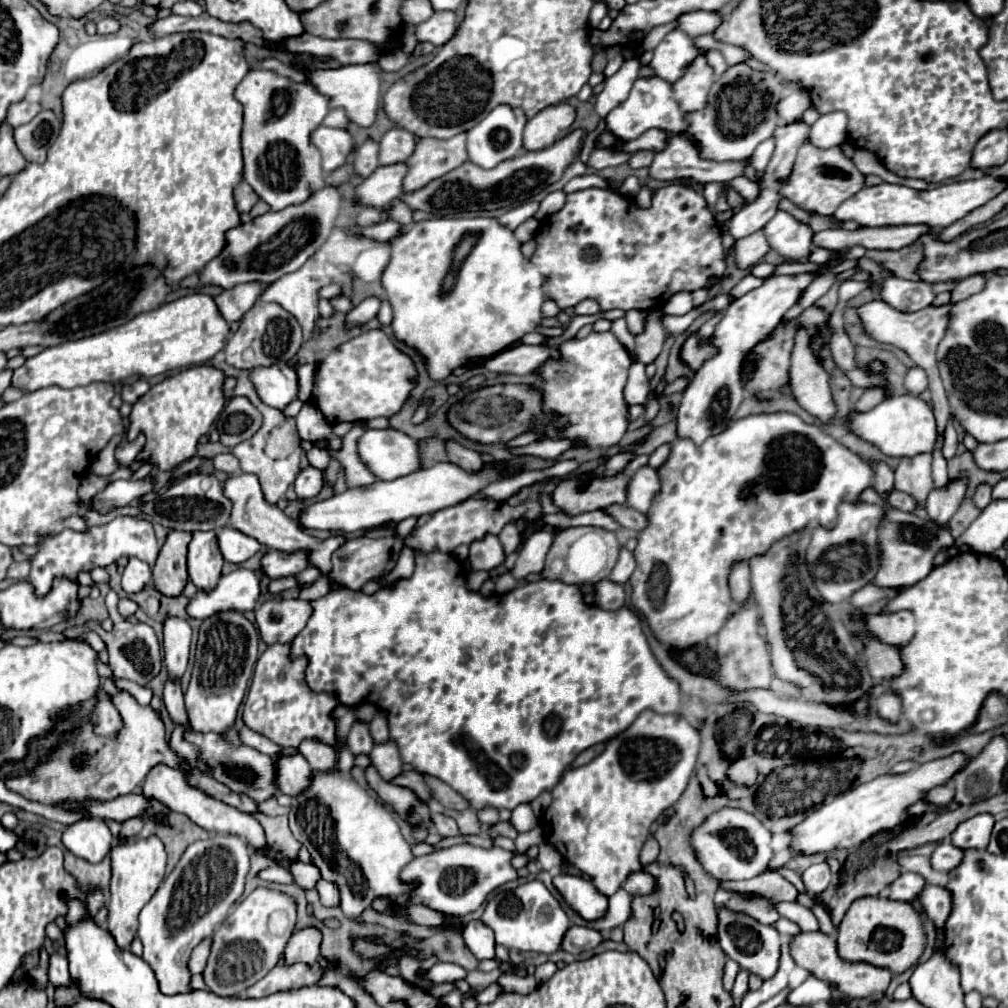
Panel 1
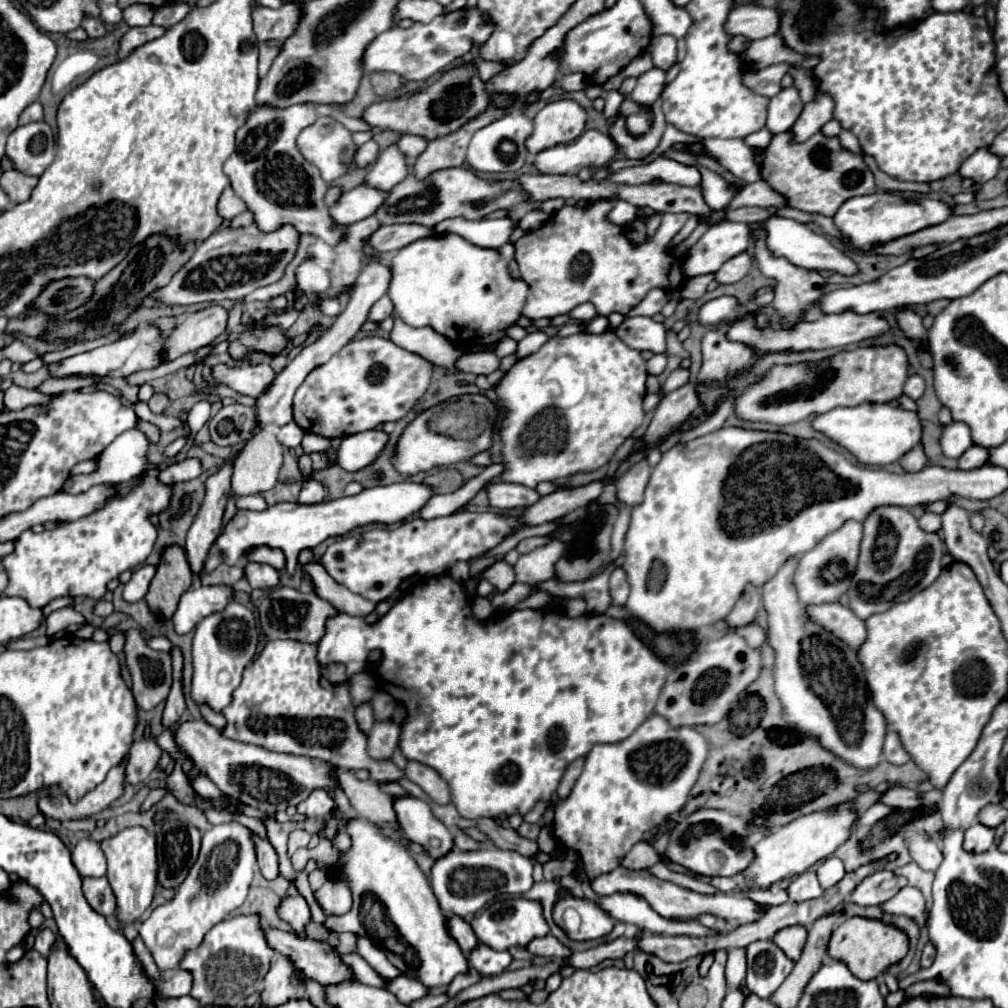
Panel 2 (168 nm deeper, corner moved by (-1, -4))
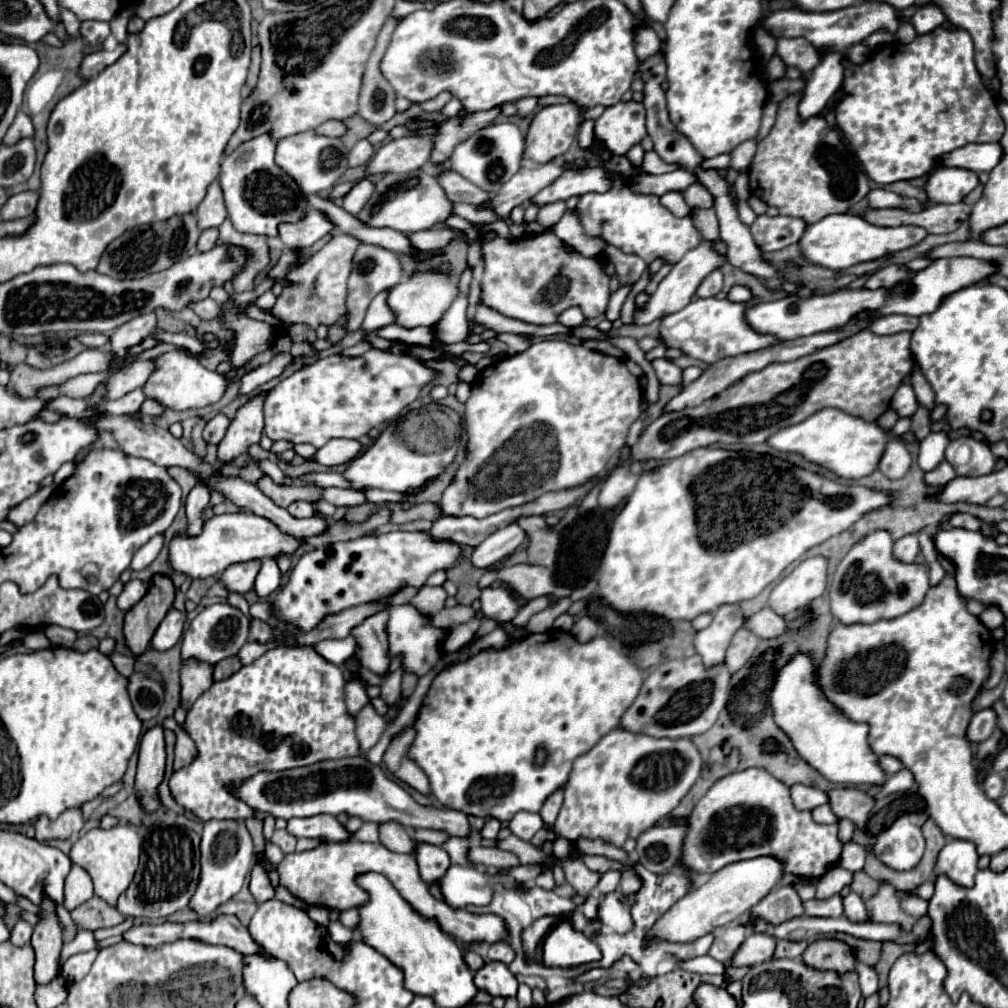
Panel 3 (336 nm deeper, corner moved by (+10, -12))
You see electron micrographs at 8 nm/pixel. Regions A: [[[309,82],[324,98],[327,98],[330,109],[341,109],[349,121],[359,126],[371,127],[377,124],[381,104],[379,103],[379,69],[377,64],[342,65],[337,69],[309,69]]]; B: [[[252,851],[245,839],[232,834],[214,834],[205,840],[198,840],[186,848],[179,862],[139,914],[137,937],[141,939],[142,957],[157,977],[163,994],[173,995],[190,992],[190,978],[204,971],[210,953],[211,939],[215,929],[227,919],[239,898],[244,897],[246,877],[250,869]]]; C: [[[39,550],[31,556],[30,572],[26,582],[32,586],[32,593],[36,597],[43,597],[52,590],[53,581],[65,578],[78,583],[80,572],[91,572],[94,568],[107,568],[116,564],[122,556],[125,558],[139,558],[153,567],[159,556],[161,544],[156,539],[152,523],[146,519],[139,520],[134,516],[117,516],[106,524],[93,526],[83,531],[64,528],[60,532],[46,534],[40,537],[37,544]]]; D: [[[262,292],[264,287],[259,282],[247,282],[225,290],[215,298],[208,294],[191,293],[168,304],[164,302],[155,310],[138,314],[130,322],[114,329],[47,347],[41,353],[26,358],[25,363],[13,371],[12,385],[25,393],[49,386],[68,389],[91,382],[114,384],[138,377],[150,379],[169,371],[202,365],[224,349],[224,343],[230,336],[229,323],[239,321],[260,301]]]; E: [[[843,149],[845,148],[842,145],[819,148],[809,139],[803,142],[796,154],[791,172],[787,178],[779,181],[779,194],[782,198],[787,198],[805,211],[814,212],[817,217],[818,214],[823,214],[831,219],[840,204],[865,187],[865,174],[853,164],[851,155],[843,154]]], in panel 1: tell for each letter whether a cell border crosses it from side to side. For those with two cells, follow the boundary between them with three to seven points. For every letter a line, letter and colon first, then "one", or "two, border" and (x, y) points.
A: one
B: two, border (209, 938), (203, 939), (190, 952), (186, 966), (191, 974)
C: one
D: two, border (214, 298), (214, 305), (218, 313), (228, 323)
E: one

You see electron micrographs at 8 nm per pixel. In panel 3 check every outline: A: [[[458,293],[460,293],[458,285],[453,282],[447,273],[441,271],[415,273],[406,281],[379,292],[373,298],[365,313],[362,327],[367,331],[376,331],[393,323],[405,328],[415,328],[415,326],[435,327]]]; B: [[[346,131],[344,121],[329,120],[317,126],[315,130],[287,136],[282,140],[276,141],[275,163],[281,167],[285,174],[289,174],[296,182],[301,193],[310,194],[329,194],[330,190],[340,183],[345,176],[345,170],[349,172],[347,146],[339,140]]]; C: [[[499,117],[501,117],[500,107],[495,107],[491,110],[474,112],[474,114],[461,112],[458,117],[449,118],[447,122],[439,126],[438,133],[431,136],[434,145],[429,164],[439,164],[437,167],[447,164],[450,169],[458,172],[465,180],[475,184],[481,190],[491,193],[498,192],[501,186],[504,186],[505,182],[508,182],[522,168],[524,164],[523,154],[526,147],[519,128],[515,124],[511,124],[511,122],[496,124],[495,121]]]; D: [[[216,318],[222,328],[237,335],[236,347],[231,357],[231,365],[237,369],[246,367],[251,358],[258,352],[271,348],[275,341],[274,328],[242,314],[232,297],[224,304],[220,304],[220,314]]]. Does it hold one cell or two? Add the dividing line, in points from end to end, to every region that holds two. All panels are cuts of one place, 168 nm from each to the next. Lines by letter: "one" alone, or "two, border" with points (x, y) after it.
A: two, border (390, 289), (387, 303), (395, 316), (395, 322)
B: two, border (314, 130), (321, 135), (338, 137)
C: two, border (494, 122), (473, 131), (463, 139), (452, 150), (447, 158), (447, 163)
D: one

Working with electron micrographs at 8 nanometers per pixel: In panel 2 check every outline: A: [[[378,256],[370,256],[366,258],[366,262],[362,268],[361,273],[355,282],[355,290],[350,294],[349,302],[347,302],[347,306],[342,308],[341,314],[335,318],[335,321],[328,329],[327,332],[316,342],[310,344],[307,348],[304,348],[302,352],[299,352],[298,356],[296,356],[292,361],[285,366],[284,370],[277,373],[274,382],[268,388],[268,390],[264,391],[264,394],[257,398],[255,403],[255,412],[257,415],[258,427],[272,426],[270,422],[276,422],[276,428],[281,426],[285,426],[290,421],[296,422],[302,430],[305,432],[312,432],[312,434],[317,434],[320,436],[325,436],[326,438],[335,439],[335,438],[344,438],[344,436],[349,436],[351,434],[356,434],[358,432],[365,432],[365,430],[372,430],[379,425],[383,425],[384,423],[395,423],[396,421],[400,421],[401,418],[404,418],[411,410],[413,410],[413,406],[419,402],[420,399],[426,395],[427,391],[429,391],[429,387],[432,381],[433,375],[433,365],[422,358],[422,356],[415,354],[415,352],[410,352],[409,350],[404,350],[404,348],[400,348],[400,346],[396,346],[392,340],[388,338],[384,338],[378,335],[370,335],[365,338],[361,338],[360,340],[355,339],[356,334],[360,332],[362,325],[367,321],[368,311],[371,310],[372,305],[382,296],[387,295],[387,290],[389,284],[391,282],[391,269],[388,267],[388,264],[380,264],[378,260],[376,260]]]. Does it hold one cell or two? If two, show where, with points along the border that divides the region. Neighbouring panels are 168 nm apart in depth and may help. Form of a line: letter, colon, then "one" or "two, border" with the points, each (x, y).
A: two, border (354, 339), (343, 345), (326, 361), (318, 365), (297, 387), (292, 398), (293, 420)

